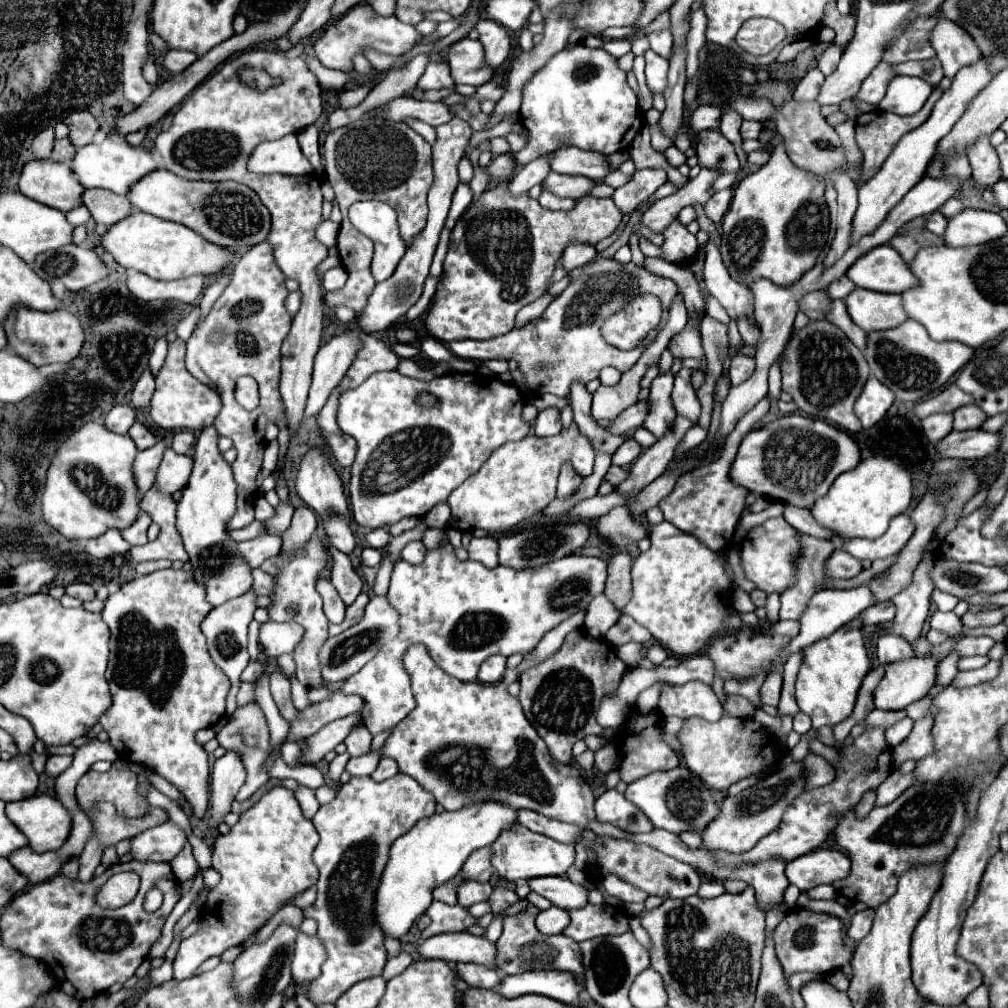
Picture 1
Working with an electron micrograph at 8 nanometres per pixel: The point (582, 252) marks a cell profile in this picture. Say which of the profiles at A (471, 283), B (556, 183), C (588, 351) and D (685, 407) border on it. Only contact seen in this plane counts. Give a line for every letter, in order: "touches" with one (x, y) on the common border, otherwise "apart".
A: touches (576, 241)
B: apart
C: touches (579, 266)
D: apart

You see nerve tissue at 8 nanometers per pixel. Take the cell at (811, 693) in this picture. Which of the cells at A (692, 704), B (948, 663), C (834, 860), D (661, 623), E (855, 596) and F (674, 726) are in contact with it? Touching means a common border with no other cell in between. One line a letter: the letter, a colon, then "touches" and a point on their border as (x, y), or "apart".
A: apart
B: apart
C: apart
D: apart
E: touches (822, 638)
F: apart

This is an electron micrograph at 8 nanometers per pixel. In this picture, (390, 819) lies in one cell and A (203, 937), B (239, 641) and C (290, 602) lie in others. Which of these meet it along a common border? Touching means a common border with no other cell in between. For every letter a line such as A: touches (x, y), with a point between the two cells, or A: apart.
A: touches (314, 850)
B: apart
C: apart

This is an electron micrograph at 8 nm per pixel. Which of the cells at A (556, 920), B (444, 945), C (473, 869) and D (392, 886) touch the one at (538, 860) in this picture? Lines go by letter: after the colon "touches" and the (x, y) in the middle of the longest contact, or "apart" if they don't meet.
A: apart
B: apart
C: touches (491, 859)
D: touches (503, 830)

